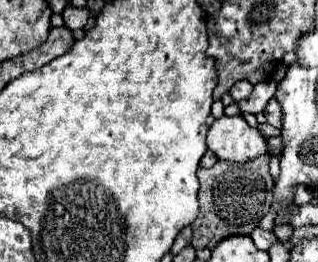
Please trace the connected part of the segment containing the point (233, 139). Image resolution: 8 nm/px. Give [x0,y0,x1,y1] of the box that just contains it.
[208,115,268,163]

